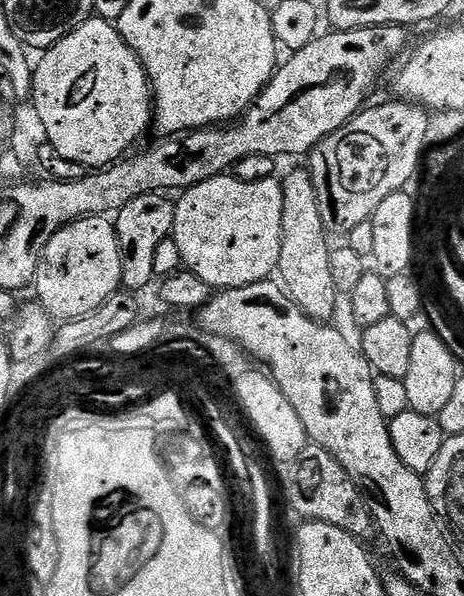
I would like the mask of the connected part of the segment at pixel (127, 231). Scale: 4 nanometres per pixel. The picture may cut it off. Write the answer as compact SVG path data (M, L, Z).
M161 193L139 195L115 215L116 237L122 258L121 285L129 292L139 293L155 279L154 256L161 242L171 237L175 203Z

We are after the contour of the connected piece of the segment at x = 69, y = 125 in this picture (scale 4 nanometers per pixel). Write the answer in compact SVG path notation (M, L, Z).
M99 18L87 20L41 56L44 57L41 58L40 65L37 63L32 73L30 103L37 108L38 115L46 126L48 143L54 146L54 150L58 150L58 154L62 154L62 158L78 162L85 170L107 168L117 163L129 150L135 149L135 144L143 138L144 131L153 127L152 85L148 82L142 62L134 50L126 46L113 21Z

